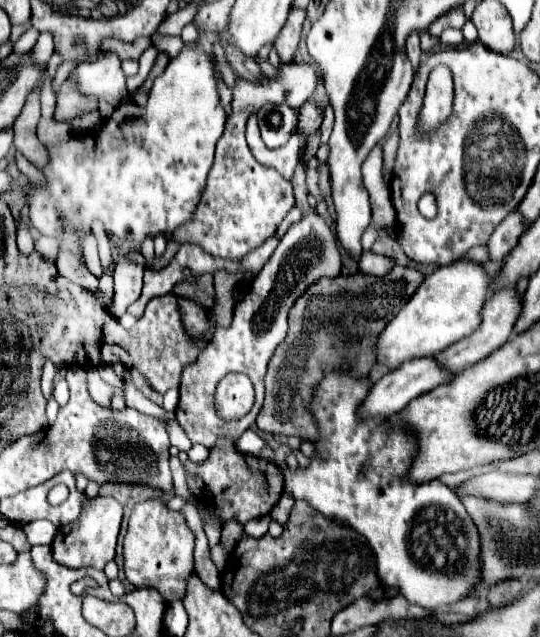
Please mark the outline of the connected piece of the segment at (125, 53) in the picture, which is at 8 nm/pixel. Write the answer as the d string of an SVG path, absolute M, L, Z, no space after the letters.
M143 37L143 40L142 38L137 38L131 43L122 42L113 38L105 38L102 40L100 50L113 50L123 61L127 59L139 59L144 50L146 50L150 45L150 38L147 37Z

